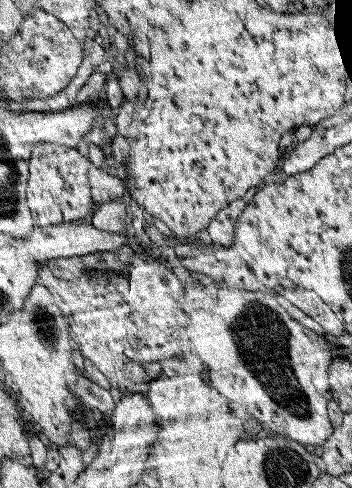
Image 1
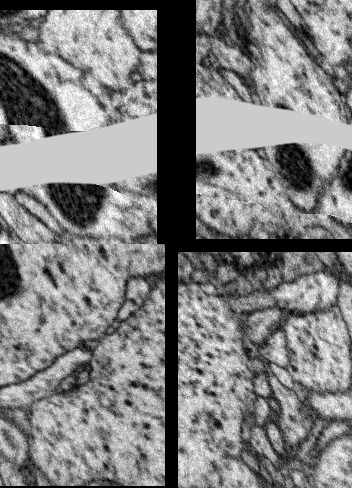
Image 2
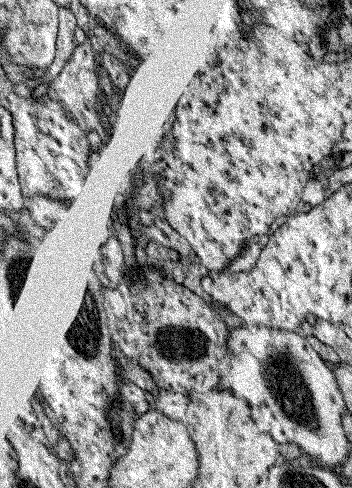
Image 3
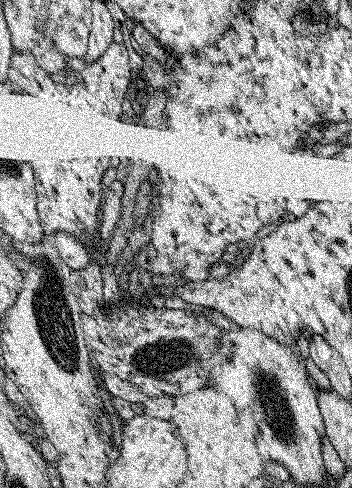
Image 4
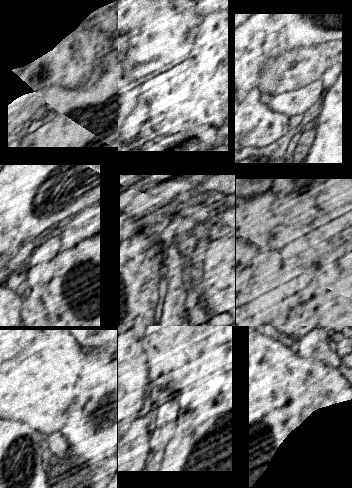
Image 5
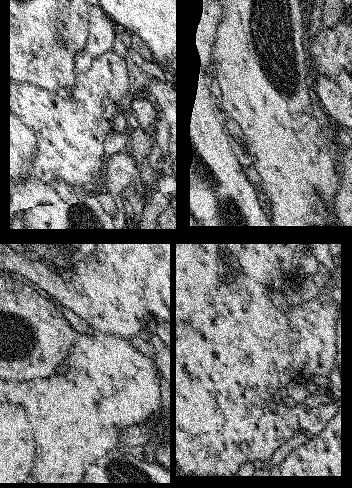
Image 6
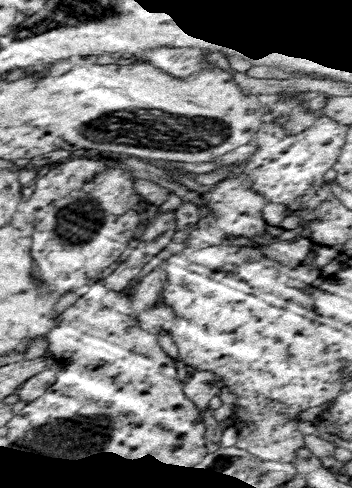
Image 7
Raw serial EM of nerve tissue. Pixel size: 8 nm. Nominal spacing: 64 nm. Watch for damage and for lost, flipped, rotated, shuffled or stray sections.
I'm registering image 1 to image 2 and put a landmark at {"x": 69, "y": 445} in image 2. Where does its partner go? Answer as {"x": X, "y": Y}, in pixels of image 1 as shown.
{"x": 315, "y": 61}

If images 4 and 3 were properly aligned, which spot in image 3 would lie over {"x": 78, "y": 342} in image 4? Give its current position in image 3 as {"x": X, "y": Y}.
{"x": 106, "y": 327}

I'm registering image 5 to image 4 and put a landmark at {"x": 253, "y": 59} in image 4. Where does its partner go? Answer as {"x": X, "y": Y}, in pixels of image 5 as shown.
{"x": 335, "y": 251}

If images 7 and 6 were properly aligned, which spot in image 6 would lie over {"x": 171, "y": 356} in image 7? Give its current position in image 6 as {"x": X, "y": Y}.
{"x": 291, "y": 454}

